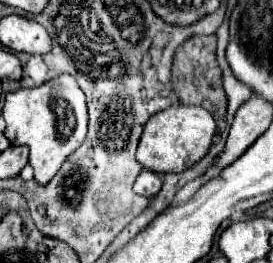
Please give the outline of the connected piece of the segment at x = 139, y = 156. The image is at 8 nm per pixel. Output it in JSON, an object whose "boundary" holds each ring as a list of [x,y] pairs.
{"boundary":[[[188,104],[170,106],[166,110],[156,112],[146,122],[142,138],[140,138],[138,148],[136,148],[136,160],[144,168],[148,168],[156,174],[182,172],[208,152],[208,146],[212,144],[214,132],[216,132],[216,122],[206,108],[188,106]]]}

